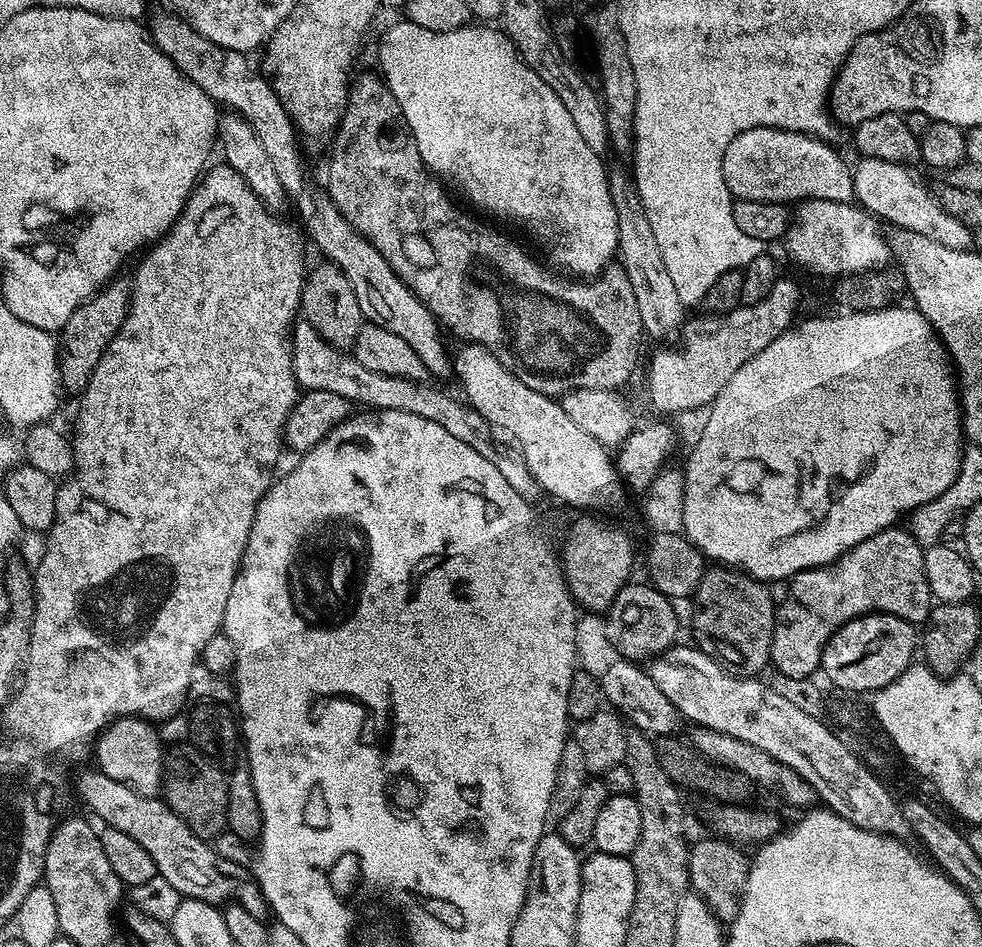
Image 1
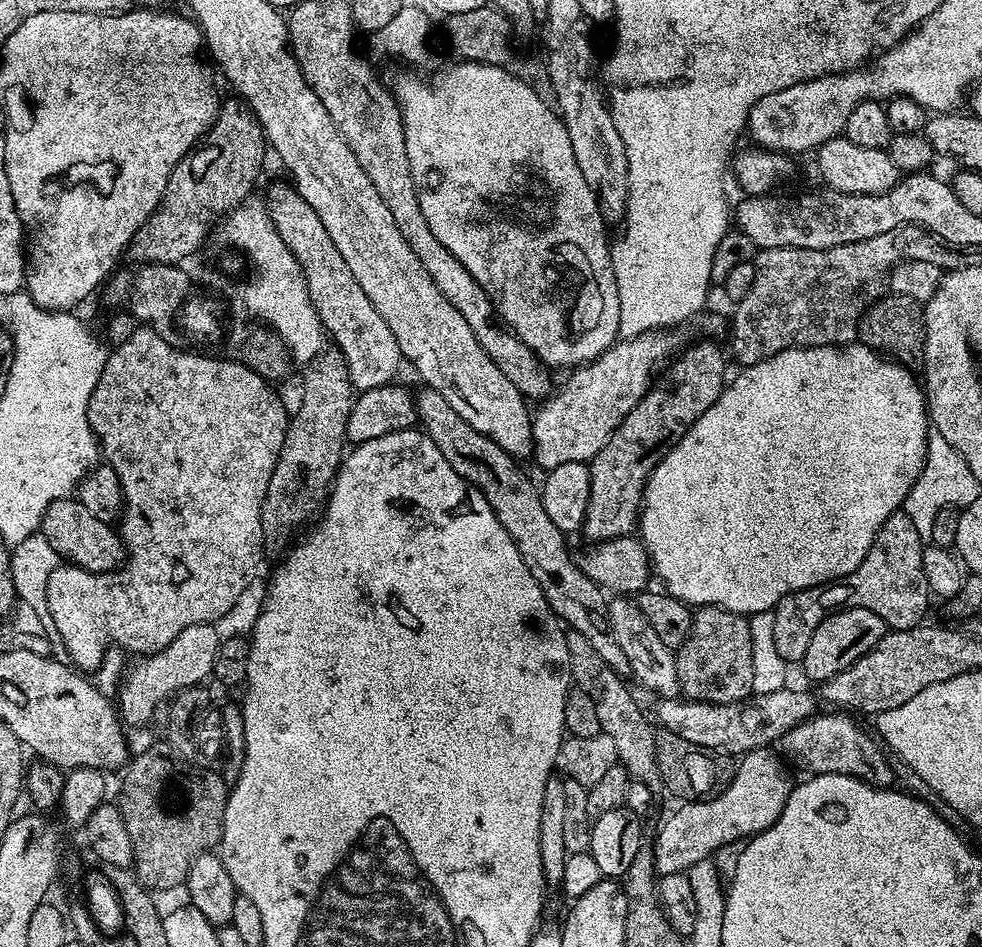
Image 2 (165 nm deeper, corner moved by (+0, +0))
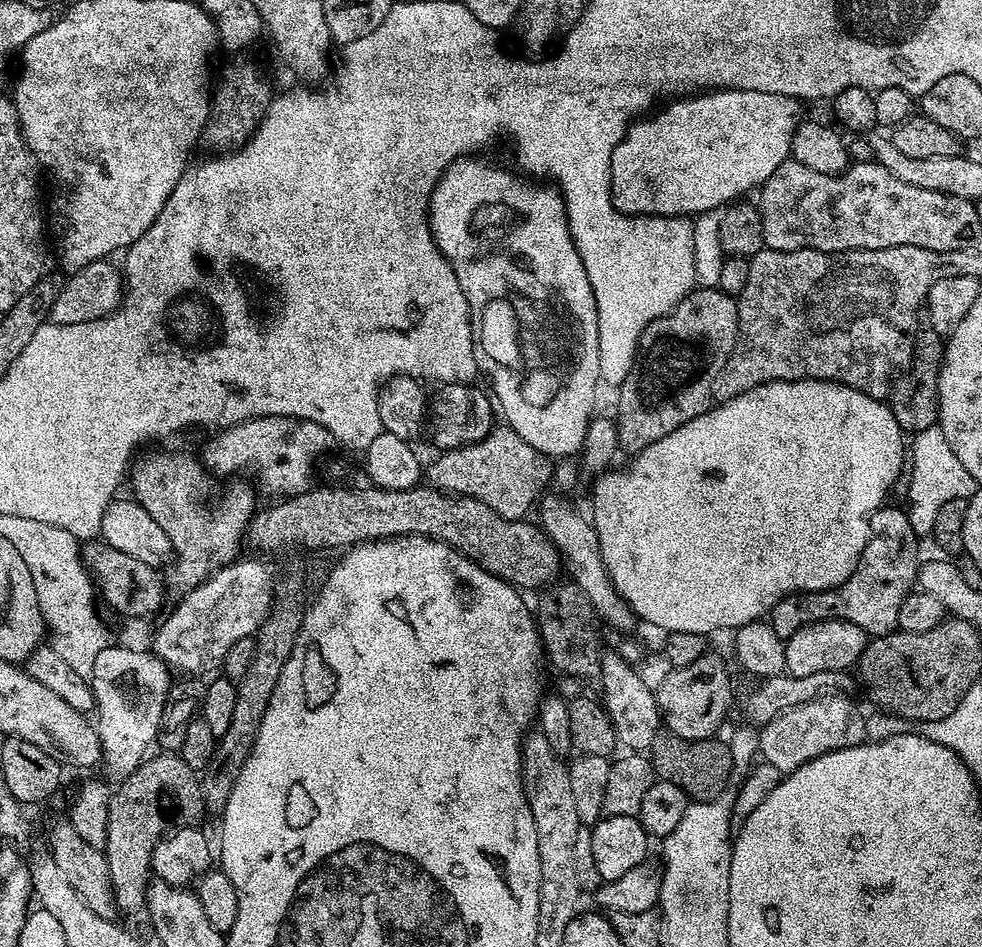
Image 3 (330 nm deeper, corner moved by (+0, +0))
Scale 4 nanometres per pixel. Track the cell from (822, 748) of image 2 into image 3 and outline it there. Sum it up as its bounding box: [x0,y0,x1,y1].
[760,695,868,774]

